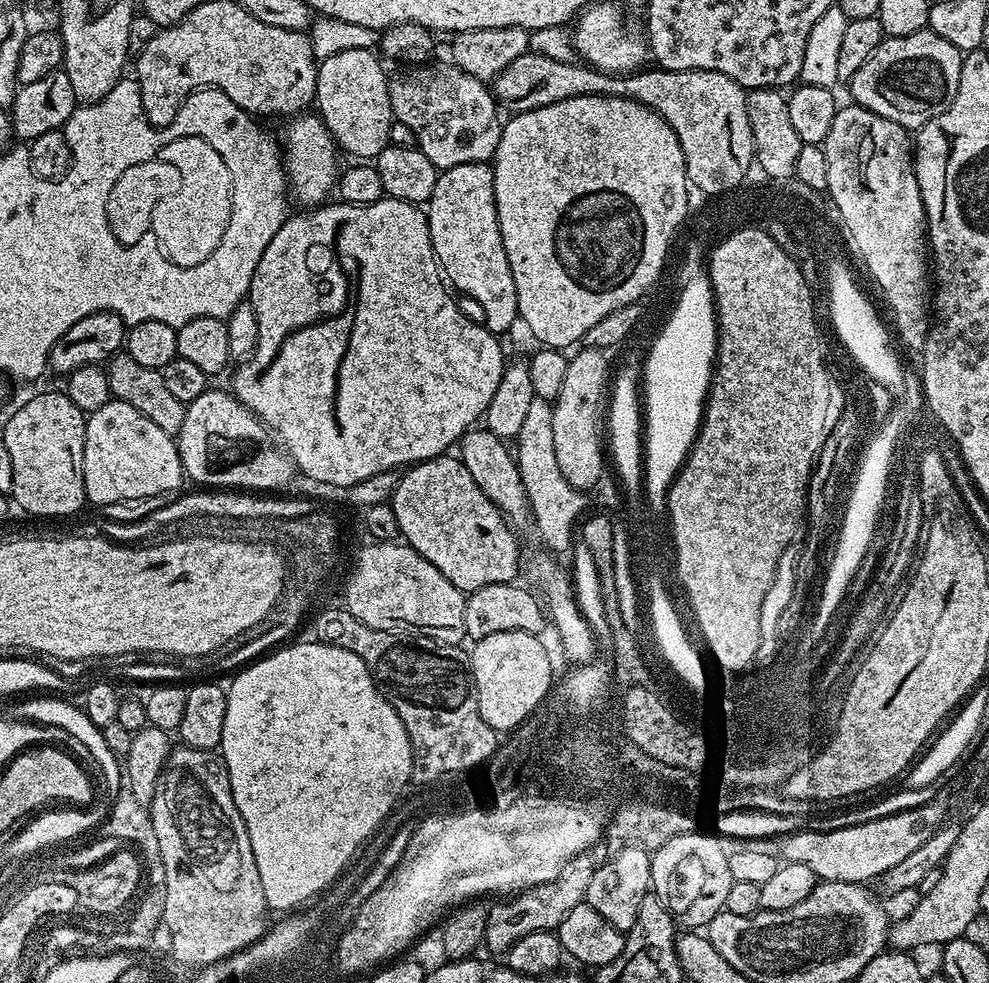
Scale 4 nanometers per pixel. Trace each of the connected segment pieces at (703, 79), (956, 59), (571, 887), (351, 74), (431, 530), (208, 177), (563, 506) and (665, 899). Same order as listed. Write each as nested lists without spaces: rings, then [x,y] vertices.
[[[526,51],[494,81],[494,95],[509,113],[529,112],[542,106],[550,106],[554,102],[562,102],[566,98],[579,96],[626,96],[628,100],[637,100],[647,108],[653,108],[660,117],[678,134],[678,142],[682,146],[684,160],[690,166],[698,164],[699,173],[704,180],[702,186],[709,192],[726,190],[731,193],[748,176],[748,167],[753,167],[754,155],[750,118],[747,116],[748,92],[734,78],[726,78],[726,74],[718,74],[714,70],[682,70],[671,72],[659,66],[648,66],[635,74],[609,74],[598,72],[580,62],[556,61],[544,57],[534,51]]]
[[[927,30],[887,37],[878,50],[866,58],[858,74],[854,74],[850,82],[851,99],[889,122],[918,130],[954,102],[954,94],[958,94],[961,59],[960,51],[950,46],[946,38],[938,38],[938,34]]]
[[[585,854],[571,866],[563,868],[550,882],[525,888],[523,892],[511,898],[501,899],[504,900],[501,904],[489,907],[484,935],[486,948],[504,954],[510,946],[514,946],[514,942],[518,942],[518,938],[526,938],[526,934],[555,930],[562,922],[562,918],[566,918],[570,910],[574,910],[574,906],[585,903],[586,886],[592,877],[590,869],[594,864],[590,857],[591,855]]]
[[[373,49],[344,50],[321,59],[316,69],[315,111],[336,139],[337,149],[364,162],[388,147],[388,135],[394,123],[388,93],[390,76],[384,73],[381,57],[376,54]]]
[[[455,455],[422,460],[396,482],[390,501],[403,543],[413,548],[454,586],[467,594],[494,582],[513,583],[520,572],[520,544],[513,525],[478,490],[470,470]]]
[[[180,136],[179,138],[175,139],[174,142],[167,143],[166,146],[160,149],[158,157],[164,162],[178,166],[180,170],[180,190],[178,190],[176,195],[170,199],[162,201],[156,206],[156,208],[154,208],[154,212],[151,218],[151,235],[153,235],[159,242],[160,248],[163,250],[165,256],[168,257],[169,261],[175,267],[181,269],[189,268],[190,266],[196,266],[198,263],[204,262],[206,258],[208,258],[210,254],[212,254],[214,250],[220,245],[222,235],[225,234],[226,226],[229,225],[230,210],[232,209],[232,179],[230,178],[230,172],[228,171],[226,162],[222,156],[218,154],[218,152],[214,150],[214,148],[210,146],[208,142],[202,138],[198,138],[197,136]]]
[[[536,396],[530,402],[526,419],[522,421],[522,430],[518,430],[514,438],[514,459],[522,474],[522,486],[526,486],[531,519],[534,524],[536,520],[536,528],[540,531],[545,546],[552,552],[567,553],[574,544],[572,531],[575,528],[577,531],[585,493],[581,489],[572,488],[570,482],[562,478],[558,457],[554,455],[554,414],[549,401]]]
[[[703,830],[682,834],[651,853],[651,891],[684,930],[703,929],[724,911],[726,894],[730,894],[733,879],[725,841],[719,835],[711,835],[707,836]]]

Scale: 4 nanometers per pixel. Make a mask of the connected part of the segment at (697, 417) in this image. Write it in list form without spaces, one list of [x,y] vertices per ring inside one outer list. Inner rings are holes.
[[[692,280],[672,324],[663,322],[642,365],[642,408],[652,408],[652,484],[672,483],[700,430],[716,358],[716,306],[712,281]]]

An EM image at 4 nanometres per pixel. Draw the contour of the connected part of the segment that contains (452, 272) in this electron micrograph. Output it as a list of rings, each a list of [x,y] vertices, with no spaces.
[[[467,164],[443,169],[434,182],[434,194],[428,199],[426,215],[436,262],[447,283],[461,297],[469,296],[484,311],[485,328],[497,334],[508,332],[514,318],[520,315],[518,290],[514,290],[514,274],[510,274],[510,262],[502,246],[491,167]]]

